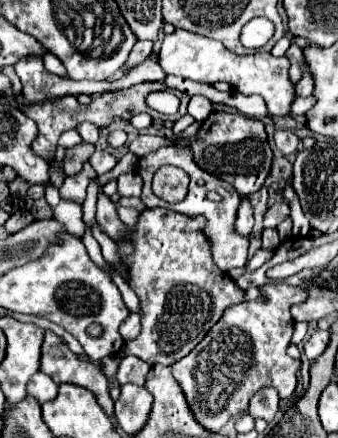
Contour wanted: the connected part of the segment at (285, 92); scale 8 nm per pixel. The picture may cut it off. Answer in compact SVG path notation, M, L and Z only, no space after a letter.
M178 28L164 38L158 56L160 56L160 66L166 74L178 74L194 82L206 82L206 84L214 84L218 80L228 82L240 94L262 96L272 118L290 116L290 106L296 100L296 90L294 82L288 76L290 60L286 56L274 58L270 52L236 56L230 50L226 50L218 40L200 34L190 34L190 30L178 30Z

